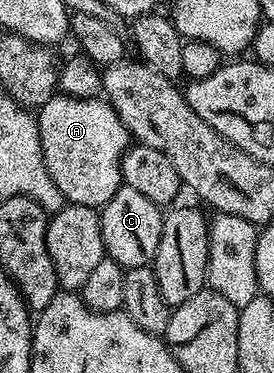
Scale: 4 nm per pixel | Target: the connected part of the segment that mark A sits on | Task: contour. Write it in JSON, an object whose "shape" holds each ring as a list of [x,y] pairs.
{"shape":[[[59,92],[52,96],[44,106],[38,107],[37,121],[45,168],[49,176],[53,176],[53,184],[61,188],[64,199],[77,206],[102,208],[123,185],[121,163],[123,163],[123,154],[129,145],[129,135],[125,124],[119,119],[111,103],[99,96],[73,98],[67,93]]]}

